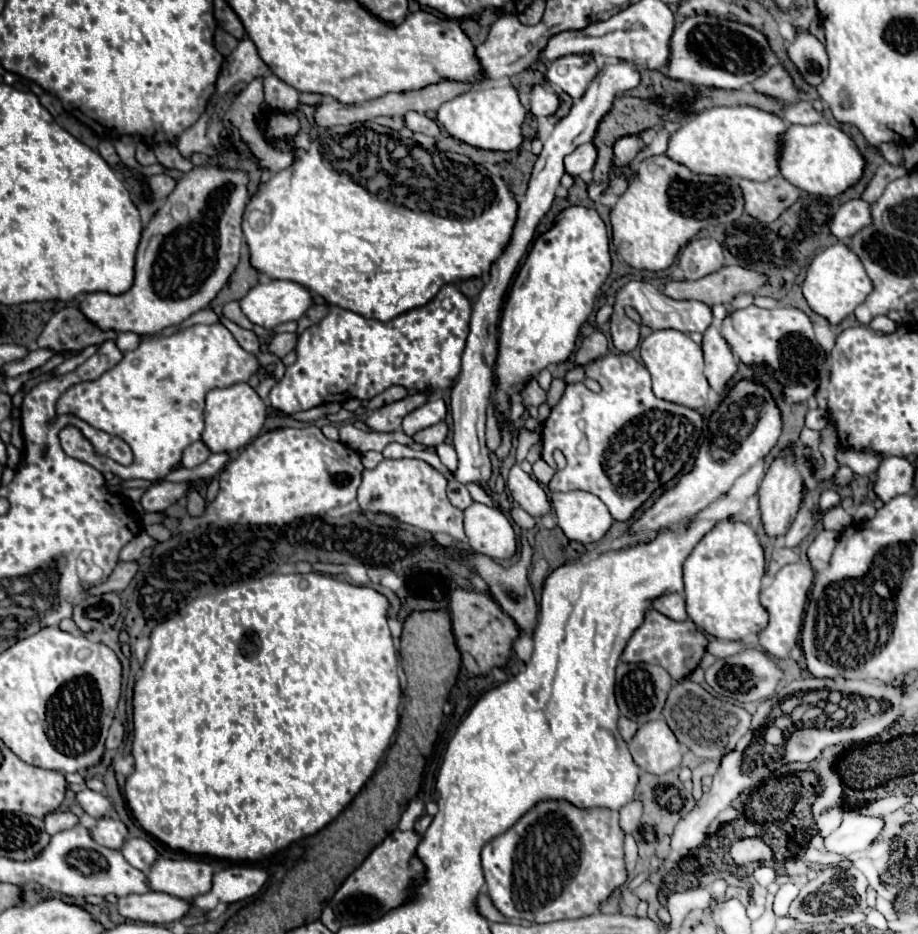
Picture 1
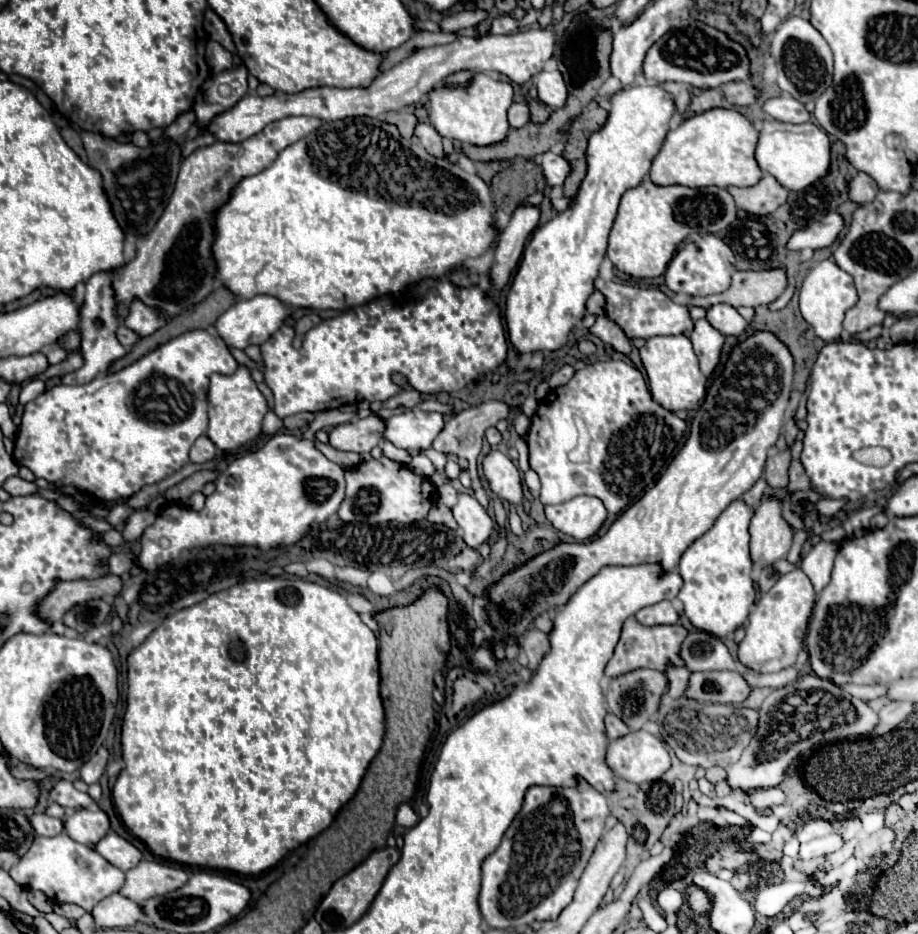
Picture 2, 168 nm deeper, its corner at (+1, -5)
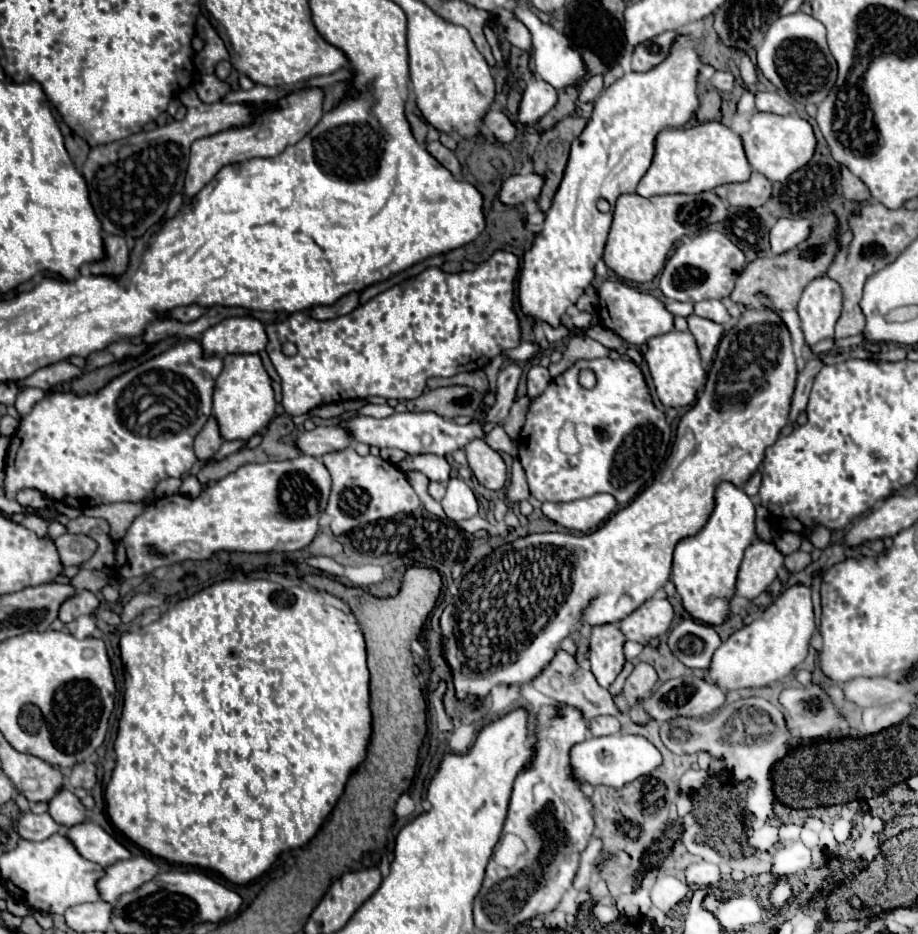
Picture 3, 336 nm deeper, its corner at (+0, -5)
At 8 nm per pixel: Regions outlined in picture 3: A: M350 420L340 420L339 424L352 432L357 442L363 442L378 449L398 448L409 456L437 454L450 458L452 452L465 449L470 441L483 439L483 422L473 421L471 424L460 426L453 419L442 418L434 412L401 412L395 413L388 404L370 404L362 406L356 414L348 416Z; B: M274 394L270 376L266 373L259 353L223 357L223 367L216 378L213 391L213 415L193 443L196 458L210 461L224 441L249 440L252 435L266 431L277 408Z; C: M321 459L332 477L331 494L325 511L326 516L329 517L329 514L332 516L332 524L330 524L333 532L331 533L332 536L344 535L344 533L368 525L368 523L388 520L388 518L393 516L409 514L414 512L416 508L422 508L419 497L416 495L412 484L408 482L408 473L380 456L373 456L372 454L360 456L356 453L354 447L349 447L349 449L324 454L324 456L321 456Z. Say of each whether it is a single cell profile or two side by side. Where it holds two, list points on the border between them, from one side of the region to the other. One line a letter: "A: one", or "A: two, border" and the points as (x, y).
A: two, border (394, 413), (392, 412), (385, 417), (378, 418), (356, 414)
B: two, border (212, 416), (217, 424), (219, 433), (225, 440)
C: one

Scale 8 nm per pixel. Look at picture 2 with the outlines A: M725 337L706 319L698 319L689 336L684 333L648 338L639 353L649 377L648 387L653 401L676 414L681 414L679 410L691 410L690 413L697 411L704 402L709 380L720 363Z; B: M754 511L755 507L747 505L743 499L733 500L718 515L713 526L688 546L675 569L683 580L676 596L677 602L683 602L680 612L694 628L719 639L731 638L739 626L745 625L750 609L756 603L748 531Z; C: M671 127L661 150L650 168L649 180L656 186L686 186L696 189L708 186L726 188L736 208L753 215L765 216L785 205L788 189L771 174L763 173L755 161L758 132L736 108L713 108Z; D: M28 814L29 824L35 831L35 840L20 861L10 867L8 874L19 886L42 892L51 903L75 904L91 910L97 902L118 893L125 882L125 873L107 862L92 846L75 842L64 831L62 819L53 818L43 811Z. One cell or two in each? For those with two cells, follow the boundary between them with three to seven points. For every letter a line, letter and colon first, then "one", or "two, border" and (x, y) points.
A: two, border (688, 336), (700, 371), (709, 378)
B: one
C: two, border (764, 173), (753, 185), (731, 185), (726, 188)
D: two, border (64, 831), (52, 836), (35, 837)

